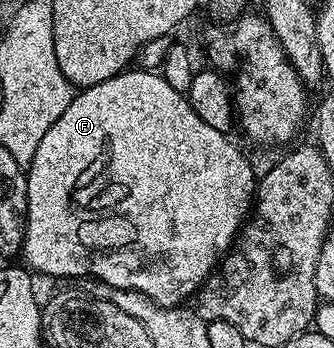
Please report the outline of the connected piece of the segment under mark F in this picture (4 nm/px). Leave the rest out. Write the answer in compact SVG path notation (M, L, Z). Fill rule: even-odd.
M126 70L107 78L107 82L99 82L90 88L82 88L74 95L71 106L67 106L67 110L63 110L63 114L59 114L59 122L55 122L55 126L51 126L51 130L47 130L47 134L43 134L39 146L35 149L35 158L31 158L31 162L27 165L25 181L27 182L27 214L25 215L25 240L21 244L20 255L25 256L24 263L28 265L34 273L42 272L45 276L94 276L94 281L106 284L112 288L122 288L123 290L135 290L139 294L143 294L147 298L151 298L156 304L162 308L172 308L181 306L186 303L201 287L202 282L216 269L221 263L222 256L233 247L238 239L239 233L242 231L243 225L246 223L247 217L250 215L253 201L255 199L255 175L253 176L253 168L249 165L249 160L229 141L230 137L226 133L215 130L215 126L207 126L207 122L203 122L203 118L199 118L199 114L195 114L195 110L191 110L188 95L179 90L175 90L175 86L171 86L166 82L164 76L153 70Z

